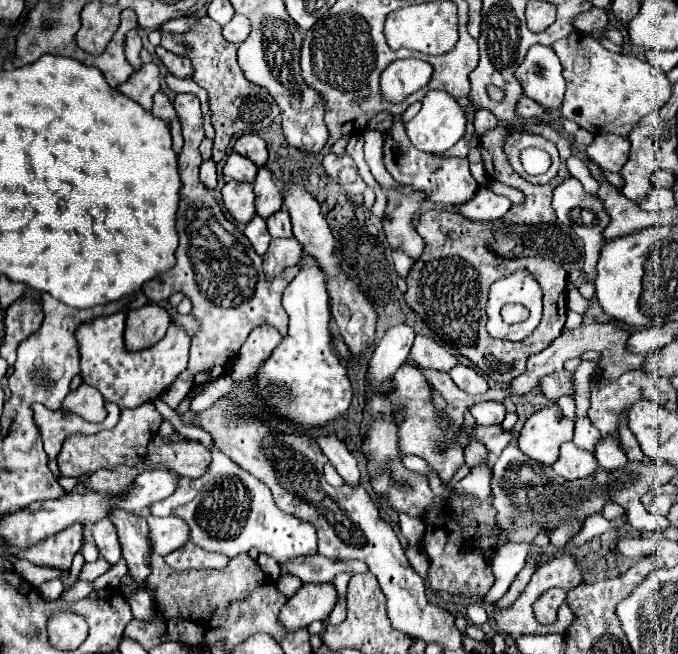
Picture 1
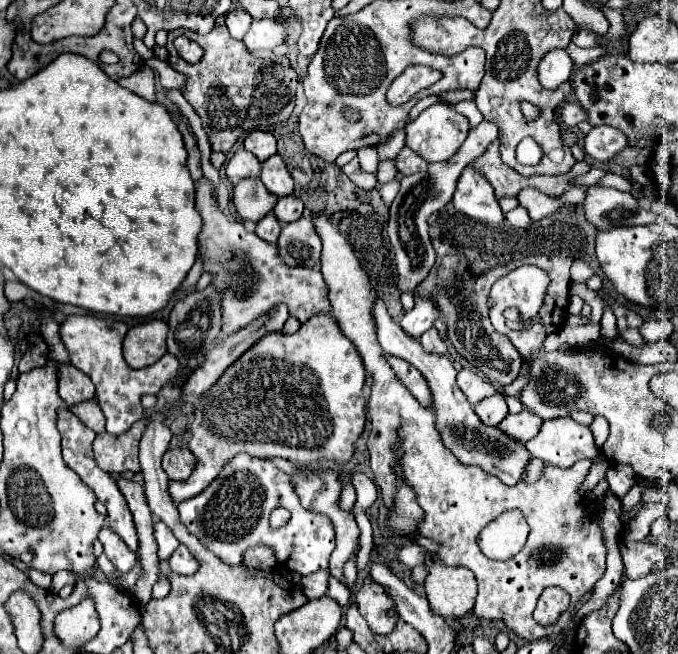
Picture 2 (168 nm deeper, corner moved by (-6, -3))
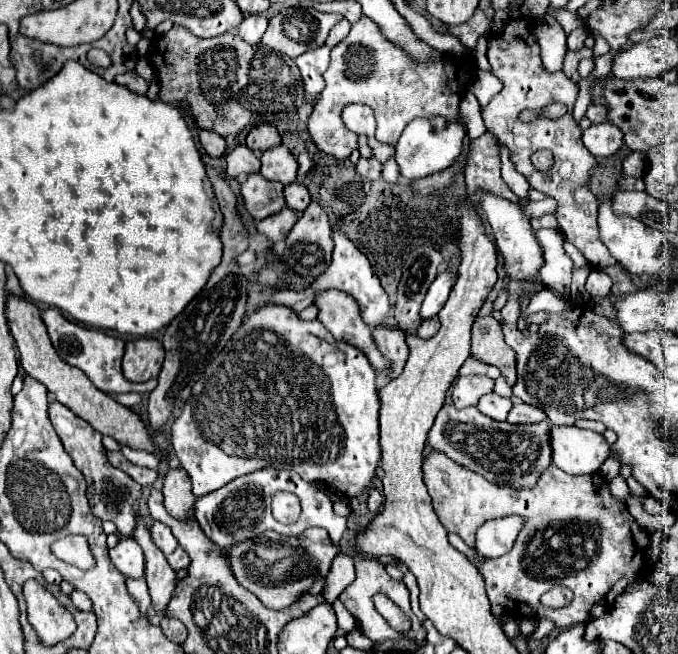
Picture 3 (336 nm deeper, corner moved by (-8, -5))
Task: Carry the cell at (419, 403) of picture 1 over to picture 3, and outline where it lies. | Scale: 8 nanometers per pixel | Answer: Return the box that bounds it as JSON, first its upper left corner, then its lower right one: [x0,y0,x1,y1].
[507,403,547,425]

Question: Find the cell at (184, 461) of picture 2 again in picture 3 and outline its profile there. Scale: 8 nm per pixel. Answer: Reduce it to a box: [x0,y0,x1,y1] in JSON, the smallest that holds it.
[163,467,195,519]

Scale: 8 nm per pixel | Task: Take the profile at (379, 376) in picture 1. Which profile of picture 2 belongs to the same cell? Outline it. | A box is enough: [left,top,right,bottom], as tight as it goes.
[401,293,441,337]

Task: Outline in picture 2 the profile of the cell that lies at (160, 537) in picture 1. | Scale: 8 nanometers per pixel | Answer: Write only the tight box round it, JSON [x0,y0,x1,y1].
[155,521,179,559]

